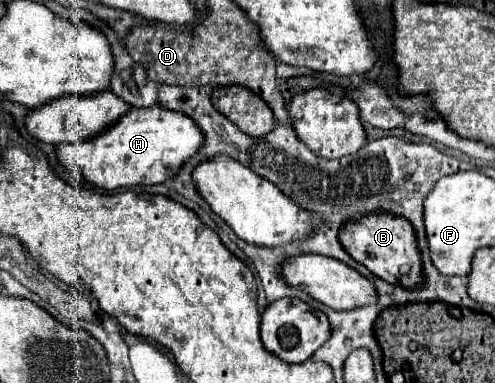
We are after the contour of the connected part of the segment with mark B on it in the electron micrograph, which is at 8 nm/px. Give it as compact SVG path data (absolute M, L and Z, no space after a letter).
M372 212L368 216L356 216L356 220L348 220L348 224L338 232L338 240L344 250L360 264L364 264L374 276L400 284L402 288L416 288L422 284L420 270L420 254L416 248L414 228L402 216L390 212Z

